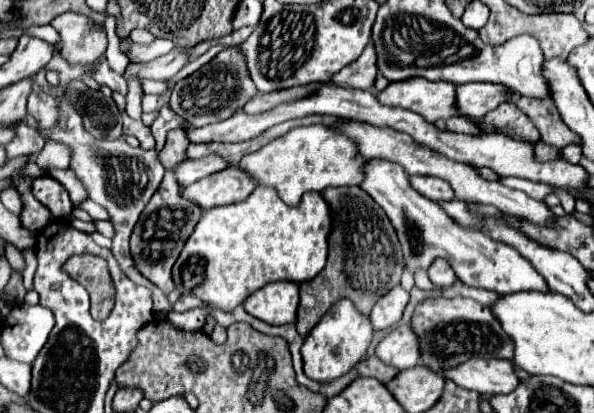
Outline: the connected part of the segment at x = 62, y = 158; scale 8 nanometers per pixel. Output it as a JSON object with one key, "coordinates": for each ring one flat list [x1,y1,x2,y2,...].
{"coordinates":[[47,141,43,151,37,155,37,165,45,173,51,173,51,169,67,169,69,157,71,157,71,151,65,145,55,143,55,141]]}

